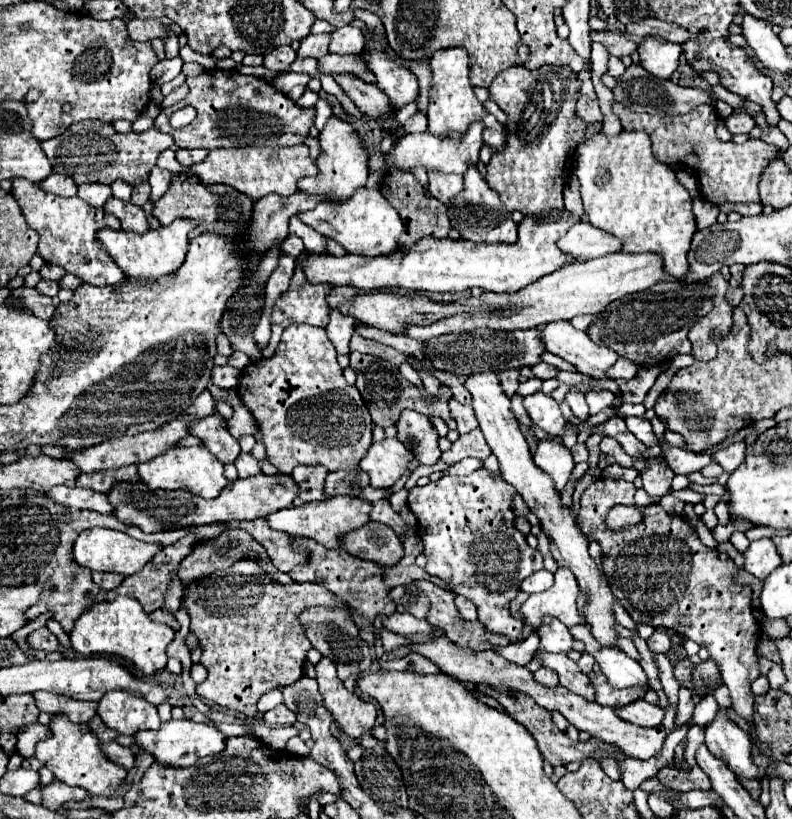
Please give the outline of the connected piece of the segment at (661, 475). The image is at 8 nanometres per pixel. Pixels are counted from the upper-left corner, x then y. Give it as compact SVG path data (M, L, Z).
M650 460L650 468L642 472L644 490L654 500L660 500L664 494L668 494L672 478L674 478L674 472L670 470L670 466L658 460Z

